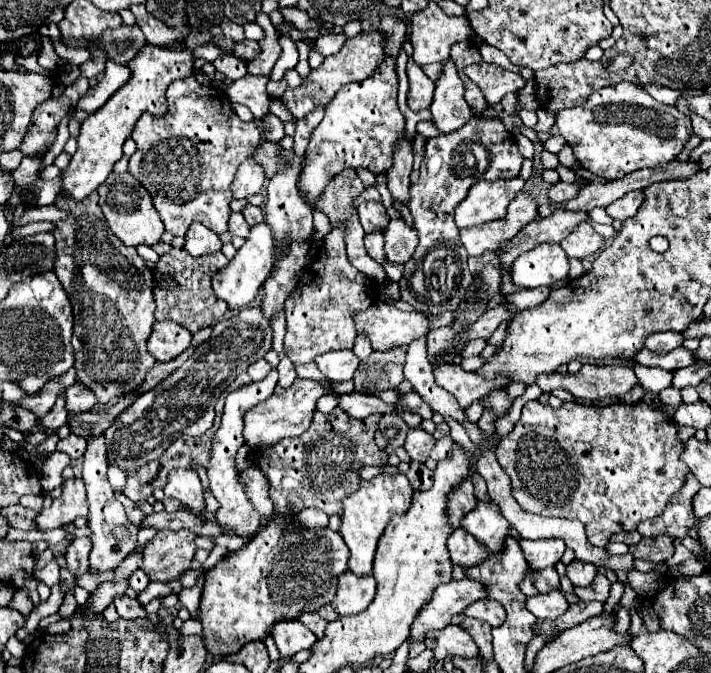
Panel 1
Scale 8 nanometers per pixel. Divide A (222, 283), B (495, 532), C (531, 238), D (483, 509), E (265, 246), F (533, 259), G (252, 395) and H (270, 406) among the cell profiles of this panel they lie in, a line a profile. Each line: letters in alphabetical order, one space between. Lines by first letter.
A E
B D
C
F
G
H

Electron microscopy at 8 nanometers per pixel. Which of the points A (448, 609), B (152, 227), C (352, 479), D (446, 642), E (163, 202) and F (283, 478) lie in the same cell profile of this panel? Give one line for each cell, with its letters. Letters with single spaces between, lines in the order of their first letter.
A
B
C F
D
E

